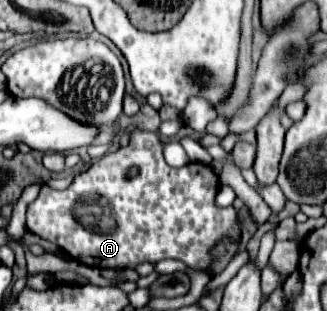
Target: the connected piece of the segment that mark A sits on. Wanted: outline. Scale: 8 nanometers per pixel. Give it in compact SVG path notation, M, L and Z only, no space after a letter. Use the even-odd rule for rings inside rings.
M136 129L126 147L96 159L68 189L56 191L50 185L42 185L36 201L28 205L26 227L30 233L56 243L70 259L96 269L136 269L144 261L156 263L168 257L180 259L192 269L206 269L206 265L214 261L212 249L218 241L240 241L242 235L236 209L216 205L218 187L218 175L210 165L192 161L184 167L170 167L162 155L162 139L156 133ZM132 165L138 165L140 175L128 179L126 169Z

